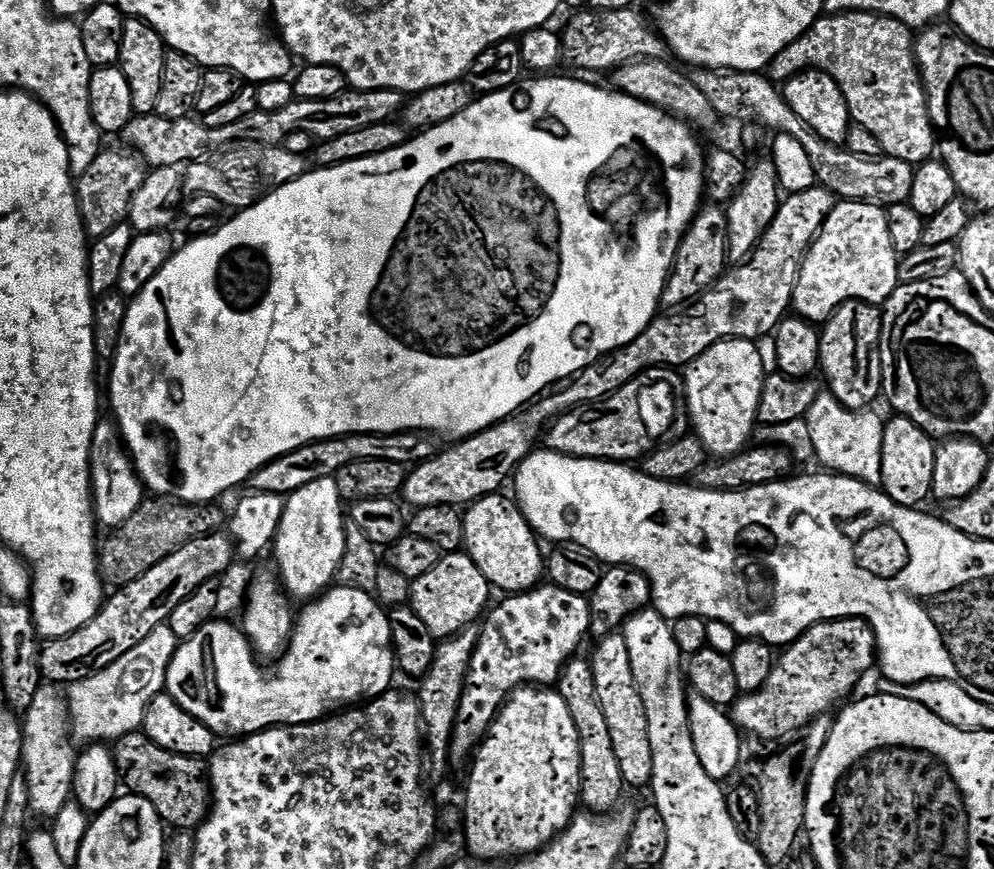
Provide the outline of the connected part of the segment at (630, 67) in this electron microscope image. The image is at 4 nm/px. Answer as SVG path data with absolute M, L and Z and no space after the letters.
M663 59L635 60L629 64L622 64L611 73L611 87L617 92L624 92L647 104L655 105L656 108L675 116L677 120L687 122L693 129L714 127L718 123L718 117L714 106L710 106L709 100L706 99L706 94L698 90L695 79L689 73L687 76L675 68L675 63L668 63L667 59Z

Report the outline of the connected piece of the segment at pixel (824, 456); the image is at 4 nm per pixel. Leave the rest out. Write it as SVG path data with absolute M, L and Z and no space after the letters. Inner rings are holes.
M824 390L814 400L814 406L810 406L806 417L807 424L808 440L812 443L812 448L816 451L817 458L828 467L825 469L829 473L837 476L849 476L855 480L862 481L864 484L873 486L883 485L882 448L885 421L880 419L875 411L855 412L850 410L846 406L842 406L842 402L838 402L838 398L834 398L831 392Z

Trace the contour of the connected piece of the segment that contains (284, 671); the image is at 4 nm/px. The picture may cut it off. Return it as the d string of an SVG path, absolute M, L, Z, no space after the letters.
M332 586L305 608L308 609L301 616L299 613L295 617L291 639L279 657L276 672L260 669L261 661L251 641L237 625L235 628L224 620L213 618L177 647L168 667L166 692L178 707L205 724L217 737L243 738L277 726L313 724L349 706L375 700L393 687L392 675L397 675L398 669L389 613L373 593L349 586Z

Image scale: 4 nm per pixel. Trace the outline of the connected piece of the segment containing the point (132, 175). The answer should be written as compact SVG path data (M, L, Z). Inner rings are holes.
M112 148L109 152L108 149L101 150L98 158L94 158L94 162L87 168L86 174L75 181L80 217L85 232L92 238L110 234L115 227L127 221L134 194L148 177L149 169L143 159L135 151L120 148Z

